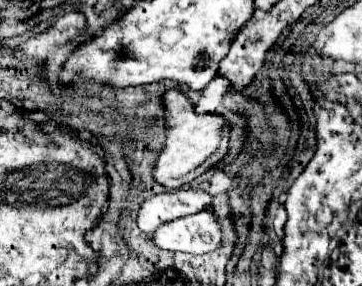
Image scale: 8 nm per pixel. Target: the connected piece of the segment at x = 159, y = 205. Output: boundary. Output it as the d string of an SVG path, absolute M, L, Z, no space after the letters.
M197 187L159 193L143 201L137 213L137 227L143 233L153 233L159 225L185 215L199 213L209 203L211 203L211 195Z

